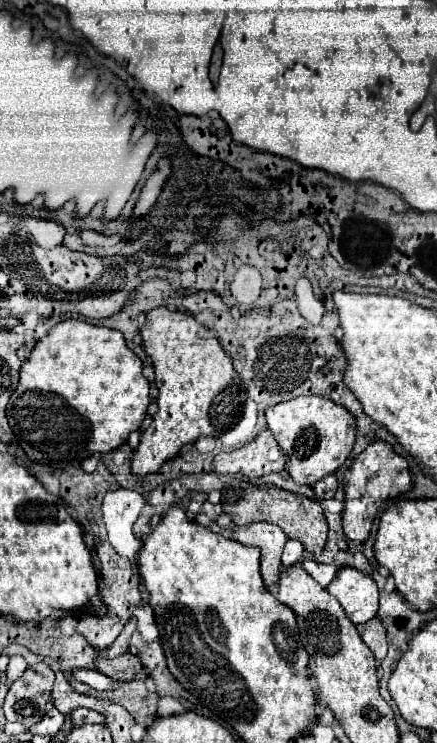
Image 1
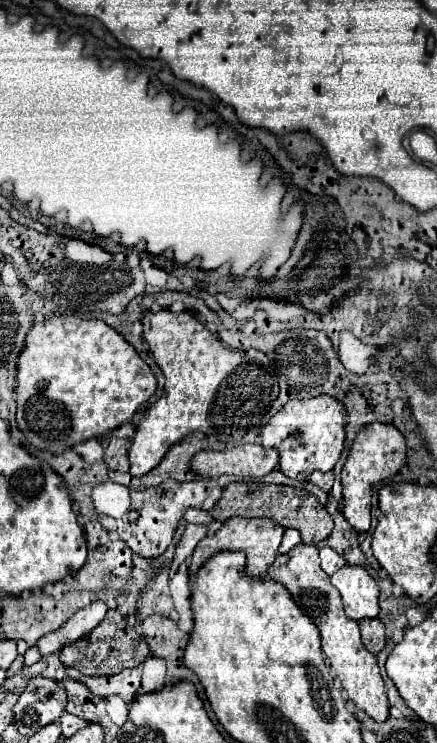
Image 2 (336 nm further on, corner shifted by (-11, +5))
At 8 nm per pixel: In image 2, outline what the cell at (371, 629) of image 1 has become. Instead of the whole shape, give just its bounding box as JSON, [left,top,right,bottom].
[358,618,386,654]

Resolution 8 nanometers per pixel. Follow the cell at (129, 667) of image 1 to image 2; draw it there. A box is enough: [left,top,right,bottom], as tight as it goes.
[60,610,150,676]

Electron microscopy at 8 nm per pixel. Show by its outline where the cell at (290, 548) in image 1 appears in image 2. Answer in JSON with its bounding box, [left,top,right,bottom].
[280,528,302,554]

